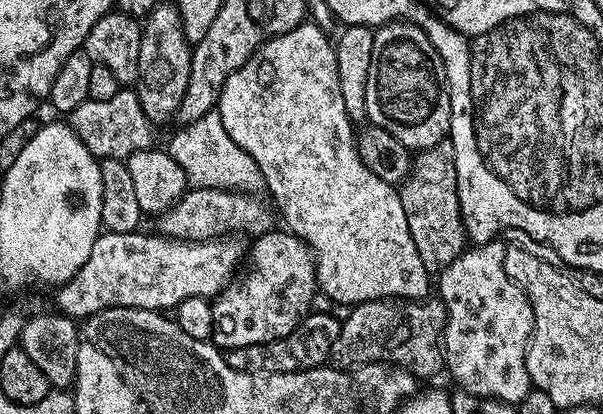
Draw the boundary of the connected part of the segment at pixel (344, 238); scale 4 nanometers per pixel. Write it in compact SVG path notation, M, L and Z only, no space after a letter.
M304 20L297 28L284 34L278 34L276 38L267 39L248 62L241 64L241 68L237 68L237 72L233 72L229 76L229 80L225 80L217 109L221 116L221 124L225 124L225 132L229 132L229 136L233 136L233 144L237 144L237 148L249 152L249 156L253 156L253 160L261 168L266 193L271 193L272 199L270 198L270 201L273 203L282 225L292 234L296 234L315 255L315 281L322 297L324 294L325 297L340 302L343 308L350 308L378 298L423 300L430 295L427 294L430 290L432 293L433 278L427 273L425 264L421 264L421 256L417 256L417 244L413 244L413 236L409 236L409 220L405 220L405 208L401 208L401 196L398 189L371 172L358 154L357 134L355 130L351 131L353 123L351 117L345 112L345 100L341 100L335 48L328 31L322 30L310 20Z

